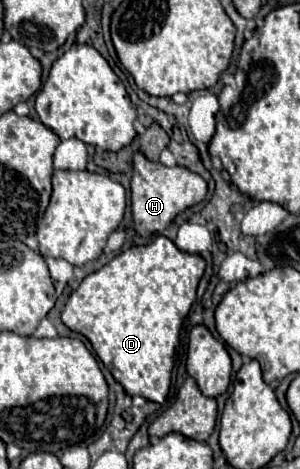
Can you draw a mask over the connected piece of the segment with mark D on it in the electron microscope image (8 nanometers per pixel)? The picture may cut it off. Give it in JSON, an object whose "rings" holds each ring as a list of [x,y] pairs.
{"rings":[[[158,235],[148,245],[118,253],[102,269],[84,277],[62,311],[62,323],[92,343],[98,359],[128,395],[164,403],[182,321],[196,299],[204,265],[200,255],[184,253]]]}

